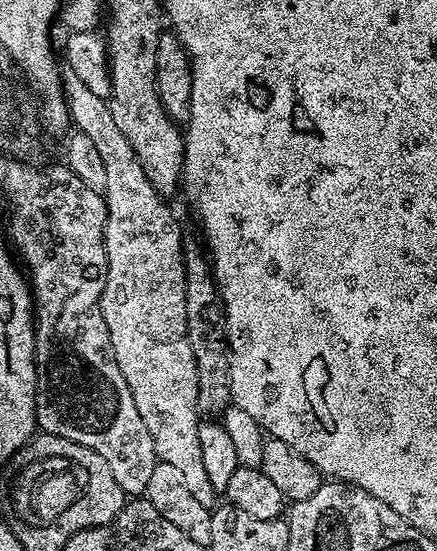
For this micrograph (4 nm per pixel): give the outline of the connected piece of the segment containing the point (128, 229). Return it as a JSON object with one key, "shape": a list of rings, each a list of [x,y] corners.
{"shape":[[[70,71],[62,74],[61,84],[63,86],[63,99],[67,103],[67,115],[70,124],[72,126],[75,125],[74,128],[78,132],[89,135],[89,139],[93,139],[93,144],[97,147],[98,154],[101,155],[101,163],[105,167],[105,183],[103,184],[101,192],[107,198],[107,218],[105,219],[107,281],[103,284],[103,294],[99,300],[99,306],[101,307],[101,315],[105,319],[105,327],[109,327],[109,343],[113,347],[113,355],[117,359],[117,367],[121,367],[121,375],[125,375],[125,383],[129,383],[129,391],[133,395],[133,403],[137,403],[137,411],[141,411],[141,419],[145,423],[149,435],[153,435],[153,447],[155,448],[156,458],[165,463],[169,463],[183,476],[187,490],[201,502],[201,507],[214,510],[217,505],[217,500],[215,501],[217,490],[209,483],[209,474],[205,471],[205,462],[201,460],[201,442],[197,439],[201,414],[197,407],[197,363],[193,359],[193,347],[189,347],[187,316],[185,315],[185,287],[187,286],[187,276],[185,275],[185,267],[183,266],[183,243],[185,234],[179,230],[179,225],[175,222],[175,217],[171,214],[170,207],[167,206],[170,204],[164,198],[160,197],[159,193],[153,187],[153,183],[149,183],[149,179],[145,179],[145,171],[141,167],[141,163],[137,159],[133,147],[129,147],[129,139],[125,139],[125,135],[121,135],[121,131],[117,127],[117,122],[113,120],[110,104],[104,98],[93,95],[93,91],[89,91],[89,87],[85,87],[85,83],[81,83],[81,79],[77,79],[77,75],[73,75]]]}

